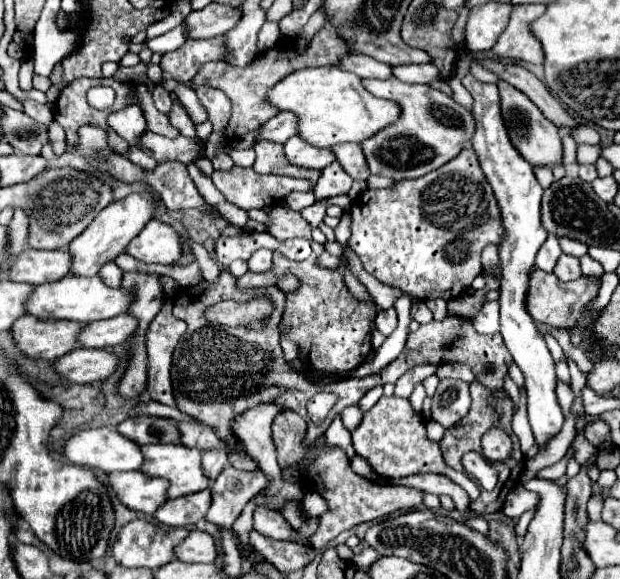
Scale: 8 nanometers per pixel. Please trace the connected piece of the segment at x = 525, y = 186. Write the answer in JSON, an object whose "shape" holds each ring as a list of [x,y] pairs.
{"shape":[[[469,74],[463,76],[463,86],[469,90],[469,94],[475,100],[473,116],[475,116],[475,134],[473,134],[473,150],[479,158],[481,170],[487,178],[487,182],[493,188],[497,206],[501,210],[501,224],[503,224],[503,236],[499,248],[499,260],[501,260],[501,288],[499,288],[499,302],[501,302],[501,336],[505,340],[507,350],[511,352],[515,364],[521,368],[525,376],[527,386],[527,412],[529,412],[529,424],[533,428],[533,434],[539,438],[541,444],[545,444],[545,438],[551,434],[559,434],[565,418],[561,408],[557,406],[555,396],[555,362],[551,358],[551,352],[543,340],[543,334],[537,330],[537,322],[527,312],[527,290],[529,290],[529,276],[535,270],[535,257],[537,250],[547,240],[549,232],[541,224],[541,196],[543,188],[539,186],[533,166],[529,166],[521,156],[517,156],[513,144],[509,144],[509,136],[505,132],[505,124],[501,124],[501,106],[497,96],[495,84],[485,84]]]}

